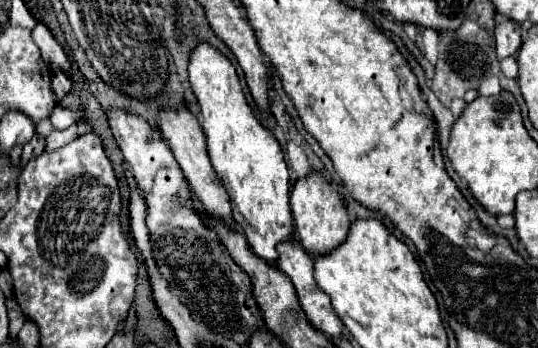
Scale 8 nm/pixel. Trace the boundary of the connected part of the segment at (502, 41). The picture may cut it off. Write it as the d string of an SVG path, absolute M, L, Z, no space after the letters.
M506 20L506 22L496 24L496 28L494 28L494 42L496 42L498 60L516 54L516 50L522 44L520 24L514 22L514 20Z

